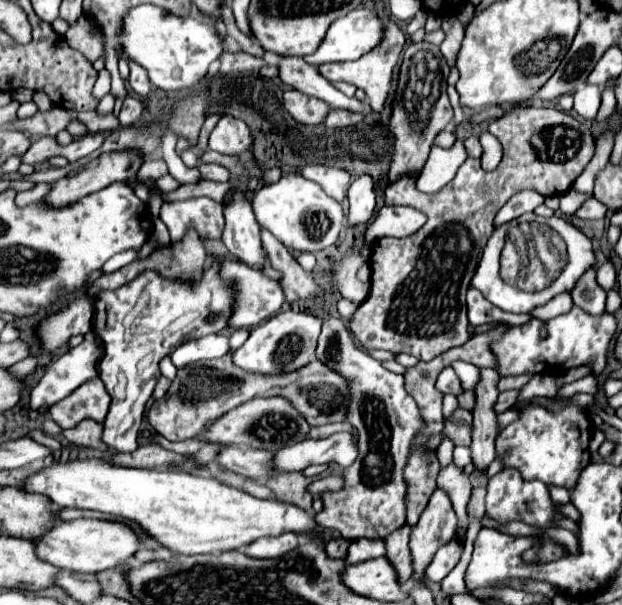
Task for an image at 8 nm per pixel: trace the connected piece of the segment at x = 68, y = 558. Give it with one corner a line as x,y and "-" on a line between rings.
73,520
73,522
59,522
51,532
47,532
37,542
37,554
39,558
45,558
47,562
73,570
73,572
103,572
121,566
125,560
129,560
141,546
141,540
137,532
123,524
123,522
111,522
111,520

